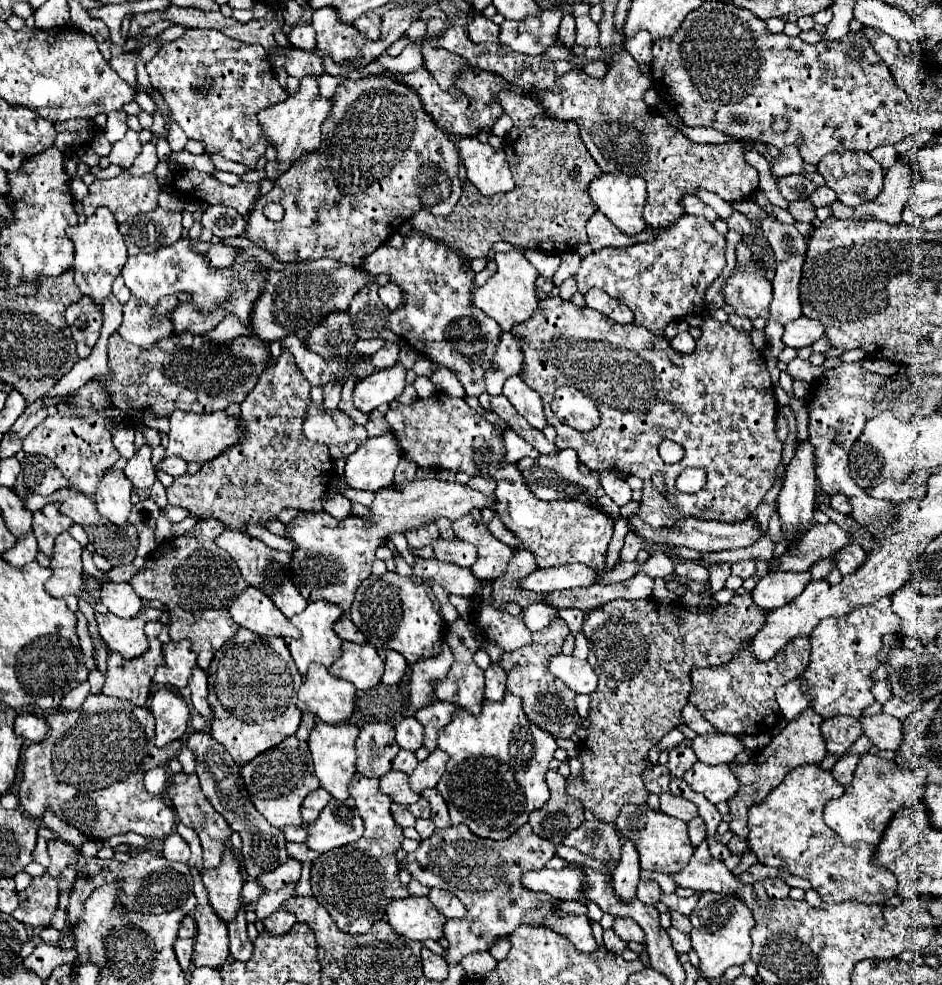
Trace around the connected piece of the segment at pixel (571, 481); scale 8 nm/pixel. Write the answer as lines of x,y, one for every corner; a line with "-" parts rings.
567,448
555,452
555,456
539,456
539,458
521,458
517,468
525,480
525,486
539,500
579,500
583,504
593,504
595,490
599,486
597,474
581,474
577,468
577,452

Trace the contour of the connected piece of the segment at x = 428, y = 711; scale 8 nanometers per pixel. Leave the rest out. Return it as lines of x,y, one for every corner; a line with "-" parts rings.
435,702
435,704
431,704
431,706
427,706
427,708
421,708
417,714
415,714
415,718
423,724
423,728
425,728
425,748
429,750
429,752
433,752
435,748
437,748
437,734
439,734
439,730
443,728
443,726
447,726
449,722
451,722
451,718
453,718
453,714
455,714
455,710
457,710
457,706
455,704
451,704
451,702

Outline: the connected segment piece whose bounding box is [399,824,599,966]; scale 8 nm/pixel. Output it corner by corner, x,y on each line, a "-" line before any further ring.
457,824
445,830
435,830
431,838
421,840
419,848
409,852
405,864
399,866
423,886
447,890
465,904
467,916
459,922
445,924
445,938
449,940
445,960
451,966
459,964
461,958
471,952
489,950
499,938
509,936
523,922
531,926
543,924
555,930
557,934
569,938
579,952
595,952
599,944
591,934
587,916
563,914
559,910
561,900
551,900
551,896
541,892
527,892
527,888
521,884
523,872
545,868
551,856
555,856
553,842
537,836
529,824
509,836
505,842
483,840
475,836
465,824

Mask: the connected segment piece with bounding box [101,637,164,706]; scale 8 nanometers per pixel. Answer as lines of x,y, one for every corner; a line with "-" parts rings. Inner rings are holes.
147,638
149,648
145,654
137,658
123,658
119,652
111,652
107,656
107,674
103,694
125,698
131,704
145,706
151,692
151,680
157,664
162,665
162,644
157,638
-
143,658
147,664
143,664

